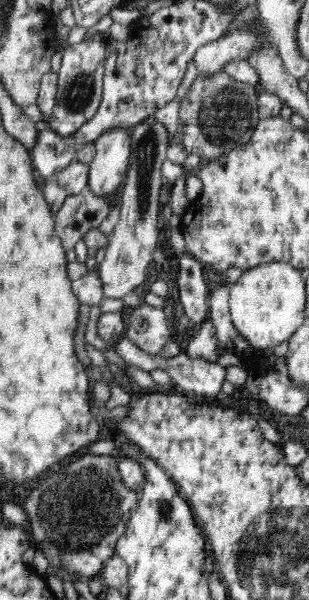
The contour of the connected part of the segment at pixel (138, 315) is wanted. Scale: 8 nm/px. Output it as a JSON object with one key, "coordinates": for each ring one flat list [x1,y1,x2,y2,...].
{"coordinates":[[144,303,126,311,124,337,131,339,136,347,149,353,149,356,159,355,171,335,174,333,162,309]]}

